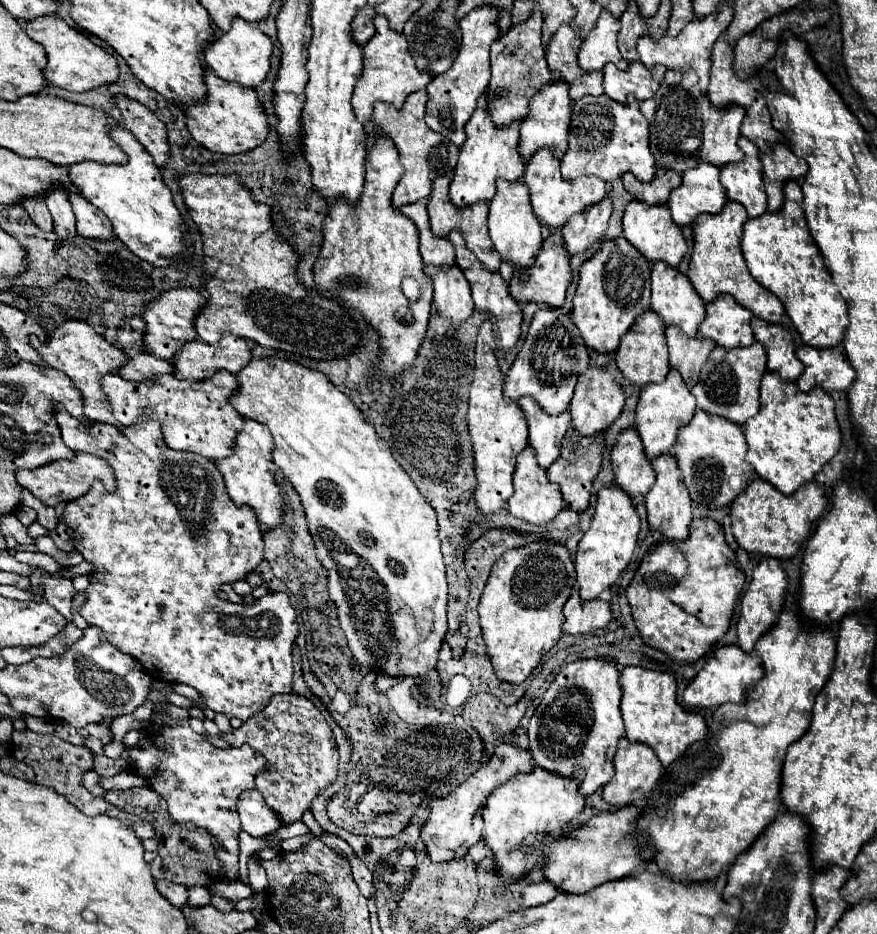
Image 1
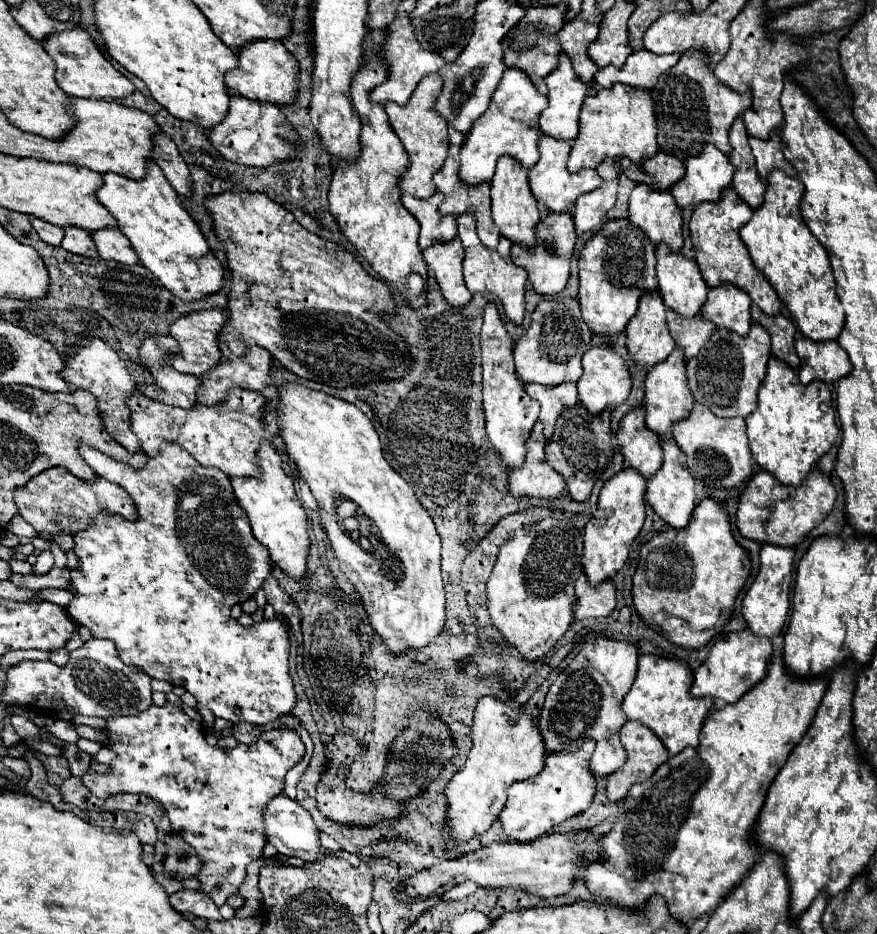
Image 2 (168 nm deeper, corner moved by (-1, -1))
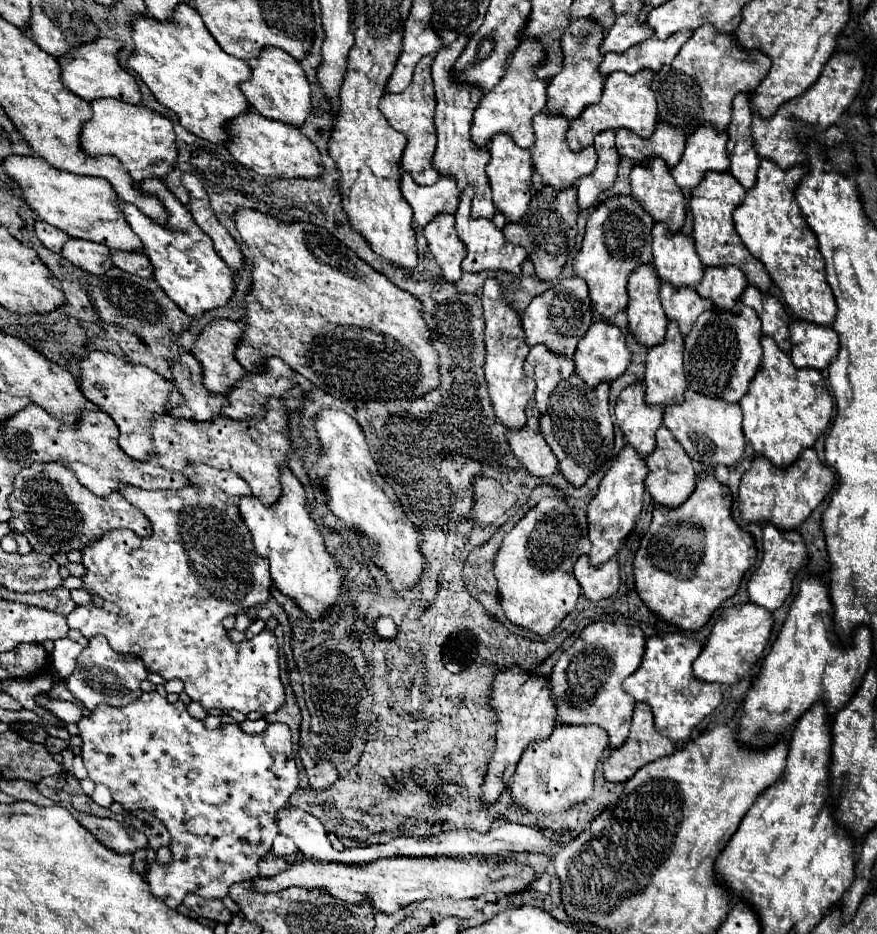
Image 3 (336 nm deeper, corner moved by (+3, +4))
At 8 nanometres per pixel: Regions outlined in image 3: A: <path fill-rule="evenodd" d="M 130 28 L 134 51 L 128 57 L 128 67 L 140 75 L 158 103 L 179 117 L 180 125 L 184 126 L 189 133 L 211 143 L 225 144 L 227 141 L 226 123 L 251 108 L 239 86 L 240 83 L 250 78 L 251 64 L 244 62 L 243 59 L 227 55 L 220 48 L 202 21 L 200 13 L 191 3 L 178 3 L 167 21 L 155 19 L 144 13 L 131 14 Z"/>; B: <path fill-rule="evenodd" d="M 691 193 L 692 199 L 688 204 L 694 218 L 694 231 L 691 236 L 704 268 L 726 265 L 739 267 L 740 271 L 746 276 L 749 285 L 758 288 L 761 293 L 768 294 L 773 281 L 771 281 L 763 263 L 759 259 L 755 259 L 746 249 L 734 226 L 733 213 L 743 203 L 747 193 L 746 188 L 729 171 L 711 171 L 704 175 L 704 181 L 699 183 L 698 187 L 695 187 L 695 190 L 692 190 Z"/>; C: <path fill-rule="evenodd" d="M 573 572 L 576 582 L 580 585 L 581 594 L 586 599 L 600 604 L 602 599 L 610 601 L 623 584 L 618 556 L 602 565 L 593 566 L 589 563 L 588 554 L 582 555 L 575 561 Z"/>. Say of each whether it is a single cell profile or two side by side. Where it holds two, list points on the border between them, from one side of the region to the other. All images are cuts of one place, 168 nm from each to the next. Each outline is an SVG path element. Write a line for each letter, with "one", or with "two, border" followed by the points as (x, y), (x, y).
A: one
B: one
C: one

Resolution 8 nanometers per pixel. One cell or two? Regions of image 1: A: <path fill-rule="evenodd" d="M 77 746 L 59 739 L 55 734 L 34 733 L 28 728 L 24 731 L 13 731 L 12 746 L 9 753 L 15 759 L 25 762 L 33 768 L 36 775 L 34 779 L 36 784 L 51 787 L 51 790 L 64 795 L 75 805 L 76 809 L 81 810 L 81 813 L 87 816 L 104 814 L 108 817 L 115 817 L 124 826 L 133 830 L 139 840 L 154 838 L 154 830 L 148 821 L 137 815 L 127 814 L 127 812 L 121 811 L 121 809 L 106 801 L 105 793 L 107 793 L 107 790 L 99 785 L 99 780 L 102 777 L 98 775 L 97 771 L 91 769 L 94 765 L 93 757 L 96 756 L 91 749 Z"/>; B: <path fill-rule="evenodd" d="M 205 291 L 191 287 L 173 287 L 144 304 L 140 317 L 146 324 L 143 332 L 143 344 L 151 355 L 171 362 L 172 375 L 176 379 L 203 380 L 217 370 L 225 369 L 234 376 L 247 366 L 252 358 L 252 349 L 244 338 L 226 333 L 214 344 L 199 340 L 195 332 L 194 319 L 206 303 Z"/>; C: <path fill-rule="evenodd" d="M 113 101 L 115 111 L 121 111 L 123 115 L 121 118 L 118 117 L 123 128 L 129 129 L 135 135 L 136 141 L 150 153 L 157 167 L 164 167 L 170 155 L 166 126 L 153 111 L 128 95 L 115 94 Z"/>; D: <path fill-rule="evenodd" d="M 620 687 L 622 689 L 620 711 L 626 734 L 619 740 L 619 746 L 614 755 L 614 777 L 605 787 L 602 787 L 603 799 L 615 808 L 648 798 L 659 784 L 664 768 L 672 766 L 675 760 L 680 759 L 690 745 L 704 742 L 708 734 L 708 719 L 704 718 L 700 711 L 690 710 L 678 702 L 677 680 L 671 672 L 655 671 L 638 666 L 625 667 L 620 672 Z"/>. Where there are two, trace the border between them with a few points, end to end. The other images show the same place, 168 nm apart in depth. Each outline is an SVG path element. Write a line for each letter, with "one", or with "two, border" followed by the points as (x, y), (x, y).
A: two, border (90, 769), (83, 775), (82, 784), (93, 794), (104, 798)
B: two, border (197, 338), (188, 339), (182, 343), (172, 353), (170, 360)
C: one
D: two, border (624, 737), (630, 742), (642, 742), (647, 745), (663, 768)

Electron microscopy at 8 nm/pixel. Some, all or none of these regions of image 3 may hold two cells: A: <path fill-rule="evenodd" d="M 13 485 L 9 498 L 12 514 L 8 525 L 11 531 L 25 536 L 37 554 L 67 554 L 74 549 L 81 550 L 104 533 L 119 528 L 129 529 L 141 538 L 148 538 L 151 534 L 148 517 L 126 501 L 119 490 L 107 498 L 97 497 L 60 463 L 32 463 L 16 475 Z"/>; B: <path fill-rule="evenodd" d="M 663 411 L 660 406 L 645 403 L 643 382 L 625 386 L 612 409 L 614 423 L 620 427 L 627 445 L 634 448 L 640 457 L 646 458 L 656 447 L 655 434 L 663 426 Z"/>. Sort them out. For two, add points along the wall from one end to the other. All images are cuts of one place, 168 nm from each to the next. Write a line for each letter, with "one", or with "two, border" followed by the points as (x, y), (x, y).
A: one
B: one

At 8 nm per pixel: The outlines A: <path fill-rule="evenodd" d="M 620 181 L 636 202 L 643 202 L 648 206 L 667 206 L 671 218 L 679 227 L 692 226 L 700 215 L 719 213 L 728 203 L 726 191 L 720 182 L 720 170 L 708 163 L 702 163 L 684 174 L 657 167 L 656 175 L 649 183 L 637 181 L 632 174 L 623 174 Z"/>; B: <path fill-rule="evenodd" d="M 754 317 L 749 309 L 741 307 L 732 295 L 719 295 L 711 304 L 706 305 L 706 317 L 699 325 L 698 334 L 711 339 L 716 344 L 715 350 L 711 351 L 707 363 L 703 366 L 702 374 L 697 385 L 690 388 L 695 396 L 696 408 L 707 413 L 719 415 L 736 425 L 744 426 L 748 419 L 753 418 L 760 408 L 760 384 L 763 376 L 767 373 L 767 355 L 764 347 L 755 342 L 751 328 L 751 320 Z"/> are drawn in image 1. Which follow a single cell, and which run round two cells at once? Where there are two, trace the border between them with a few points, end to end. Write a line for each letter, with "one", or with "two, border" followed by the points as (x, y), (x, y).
A: two, border (682, 174), (680, 183), (669, 194), (666, 205)
B: two, border (754, 342), (746, 346), (736, 346), (733, 349), (716, 346)

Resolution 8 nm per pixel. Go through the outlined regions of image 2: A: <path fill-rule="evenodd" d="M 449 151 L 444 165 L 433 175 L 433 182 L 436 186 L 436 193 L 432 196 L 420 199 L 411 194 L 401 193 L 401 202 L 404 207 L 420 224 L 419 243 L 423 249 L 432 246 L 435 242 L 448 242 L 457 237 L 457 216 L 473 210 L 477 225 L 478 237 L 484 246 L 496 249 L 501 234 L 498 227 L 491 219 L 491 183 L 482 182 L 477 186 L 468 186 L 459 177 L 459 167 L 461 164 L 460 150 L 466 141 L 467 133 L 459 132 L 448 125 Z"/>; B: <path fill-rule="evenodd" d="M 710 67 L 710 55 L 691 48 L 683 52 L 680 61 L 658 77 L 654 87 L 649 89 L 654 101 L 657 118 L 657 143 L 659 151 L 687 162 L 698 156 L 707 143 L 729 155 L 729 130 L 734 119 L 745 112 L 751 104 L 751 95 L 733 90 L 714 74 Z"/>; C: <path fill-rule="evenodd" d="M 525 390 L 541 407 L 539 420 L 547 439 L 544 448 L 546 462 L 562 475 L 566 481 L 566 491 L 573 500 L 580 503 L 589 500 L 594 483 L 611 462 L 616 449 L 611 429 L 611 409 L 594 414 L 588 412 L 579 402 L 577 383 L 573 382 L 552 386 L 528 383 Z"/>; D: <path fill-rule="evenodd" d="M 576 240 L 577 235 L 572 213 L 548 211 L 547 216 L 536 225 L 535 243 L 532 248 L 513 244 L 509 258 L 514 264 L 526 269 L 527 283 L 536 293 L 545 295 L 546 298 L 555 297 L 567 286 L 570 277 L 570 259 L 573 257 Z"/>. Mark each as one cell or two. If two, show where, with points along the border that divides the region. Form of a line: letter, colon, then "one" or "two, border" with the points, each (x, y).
A: two, border (437, 191), (444, 196), (438, 209), (442, 213), (453, 214), (456, 217)
B: one
C: two, border (578, 402), (567, 407), (557, 417), (553, 431), (548, 439)
D: one

